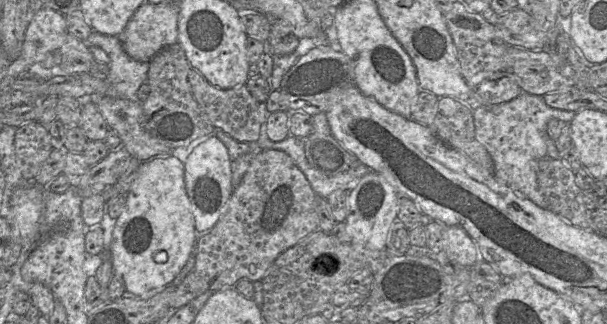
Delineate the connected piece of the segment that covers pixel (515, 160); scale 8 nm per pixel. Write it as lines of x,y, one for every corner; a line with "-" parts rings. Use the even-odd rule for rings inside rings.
522,92
516,98
493,106
483,106
473,110
473,123
477,141
486,149
493,161
492,173
501,182
506,184
516,193
526,197
541,208
547,208
548,203
539,190
537,183
537,170
542,159
546,158
546,125
550,119
557,119
569,124
576,112
552,108
543,100
543,96
537,96

